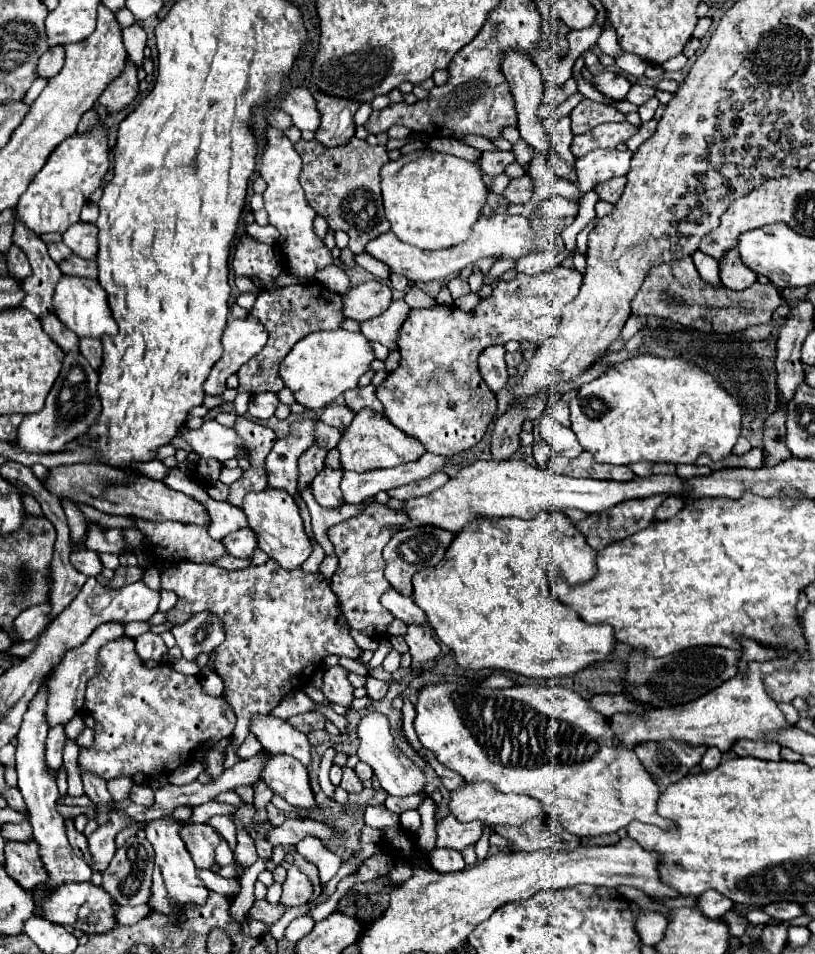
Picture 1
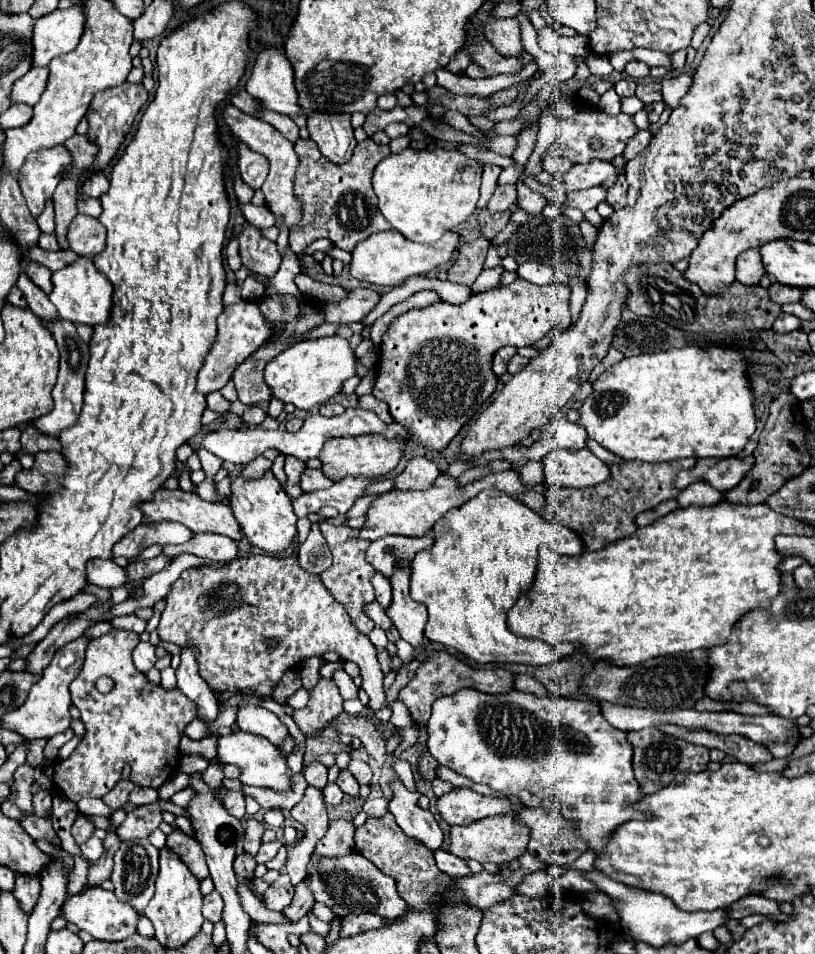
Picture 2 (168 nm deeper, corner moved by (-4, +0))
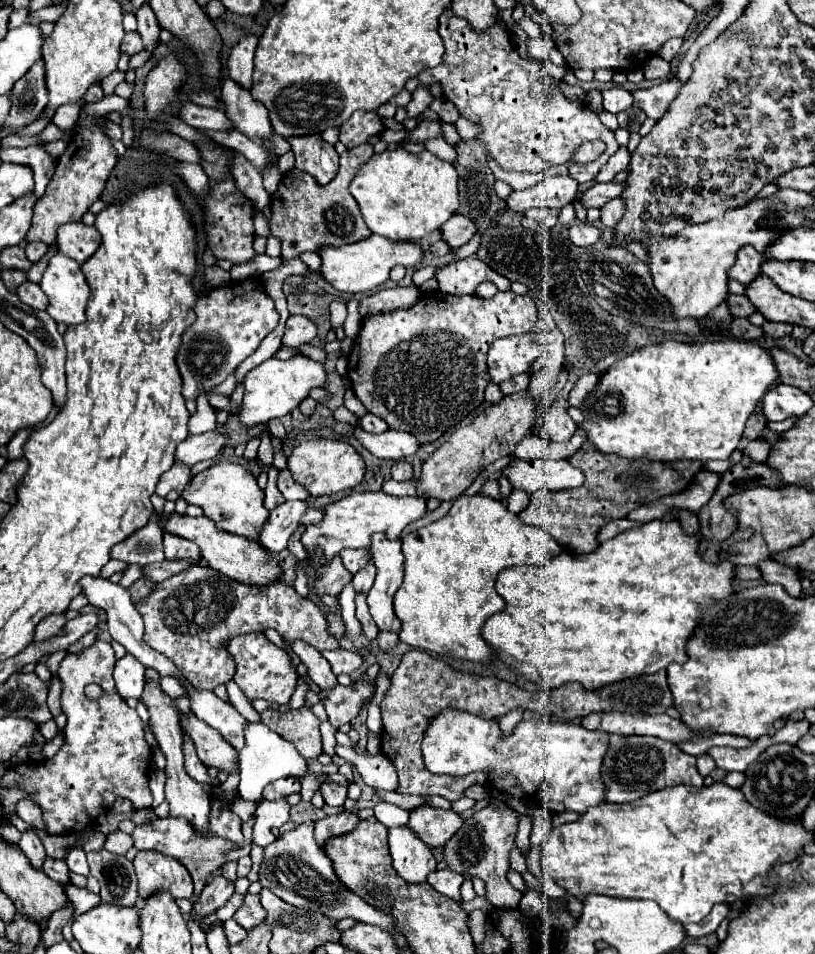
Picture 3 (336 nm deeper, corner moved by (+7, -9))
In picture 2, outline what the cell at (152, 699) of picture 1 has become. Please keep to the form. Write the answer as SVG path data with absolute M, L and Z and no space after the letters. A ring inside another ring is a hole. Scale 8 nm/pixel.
M111 630L87 644L85 650L85 664L77 678L71 682L69 692L73 698L73 706L81 712L81 722L85 724L85 736L73 754L65 760L57 760L53 764L53 786L59 788L71 802L79 802L83 796L89 798L103 798L113 786L123 778L123 768L129 766L131 774L129 780L135 786L149 786L159 790L161 784L177 774L179 768L179 740L185 732L185 726L197 718L193 702L185 698L177 688L167 692L161 686L151 686L145 674L137 674L137 668L131 662L131 652L139 644L139 636L127 630ZM109 676L115 680L115 688L109 694L101 694L95 688L97 678Z

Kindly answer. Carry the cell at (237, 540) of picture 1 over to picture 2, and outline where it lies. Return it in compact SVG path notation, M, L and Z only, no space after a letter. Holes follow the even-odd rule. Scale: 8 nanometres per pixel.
M201 532L201 534L193 534L193 538L189 538L189 542L181 544L181 546L165 546L163 552L167 556L193 554L199 558L215 560L215 562L227 562L229 558L235 558L237 542L227 536L221 536L221 534Z

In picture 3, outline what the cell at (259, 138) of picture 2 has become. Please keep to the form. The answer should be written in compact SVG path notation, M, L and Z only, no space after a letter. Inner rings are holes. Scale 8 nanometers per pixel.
M184 103L180 109L180 119L202 131L232 131L234 125L228 121L222 109L206 109L194 103Z

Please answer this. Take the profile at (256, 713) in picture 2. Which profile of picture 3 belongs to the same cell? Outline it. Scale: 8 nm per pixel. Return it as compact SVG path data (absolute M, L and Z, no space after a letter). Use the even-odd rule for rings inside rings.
M180 679L180 683L187 688L192 697L192 711L198 719L206 721L210 727L220 731L220 735L232 743L234 749L242 749L246 745L244 741L244 729L248 721L236 711L236 707L228 701L222 701L216 697L216 693L210 691L196 691L187 680Z

